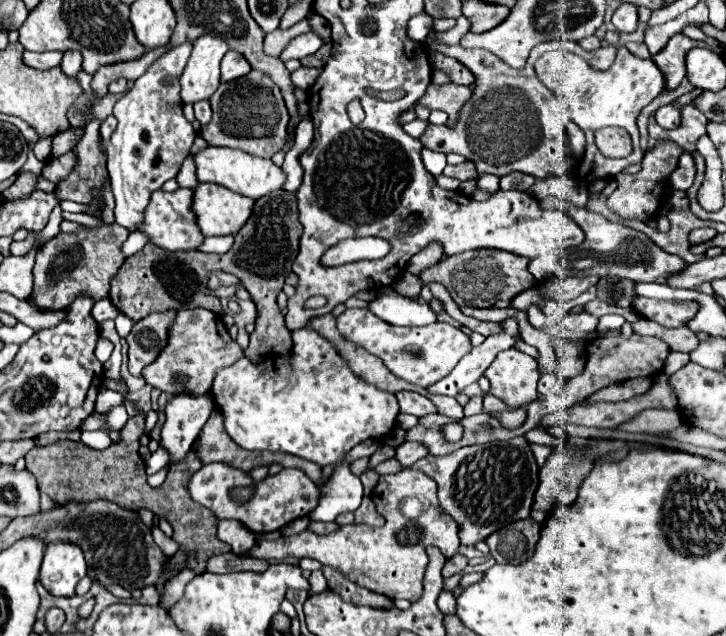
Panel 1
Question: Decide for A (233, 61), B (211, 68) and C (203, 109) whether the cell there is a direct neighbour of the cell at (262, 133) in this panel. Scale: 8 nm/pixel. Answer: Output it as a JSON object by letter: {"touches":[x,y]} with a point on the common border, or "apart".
{"A":{"touches":[236,77]},"B":{"touches":[214,91]},"C":{"touches":[212,113]}}

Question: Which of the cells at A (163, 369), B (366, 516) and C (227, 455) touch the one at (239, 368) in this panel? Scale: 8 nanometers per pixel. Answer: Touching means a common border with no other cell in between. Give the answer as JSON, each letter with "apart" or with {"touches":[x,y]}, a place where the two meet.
{"A":{"touches":[224,367]},"B":{"touches":[350,511]},"C":{"touches":[262,450]}}

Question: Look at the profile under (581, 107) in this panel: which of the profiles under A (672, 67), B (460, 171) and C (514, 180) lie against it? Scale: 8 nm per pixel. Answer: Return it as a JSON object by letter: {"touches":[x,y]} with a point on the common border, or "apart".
{"A":{"touches":[659,71]},"B":{"touches":[474,165]},"C":{"touches":[520,172]}}

